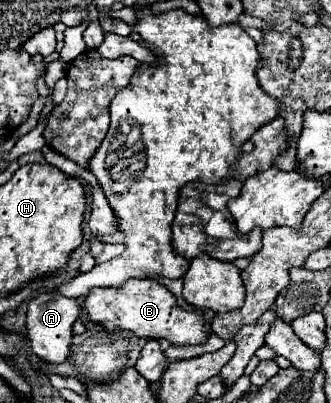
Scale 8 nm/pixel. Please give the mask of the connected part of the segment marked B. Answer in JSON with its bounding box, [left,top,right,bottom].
[84,279,212,345]

